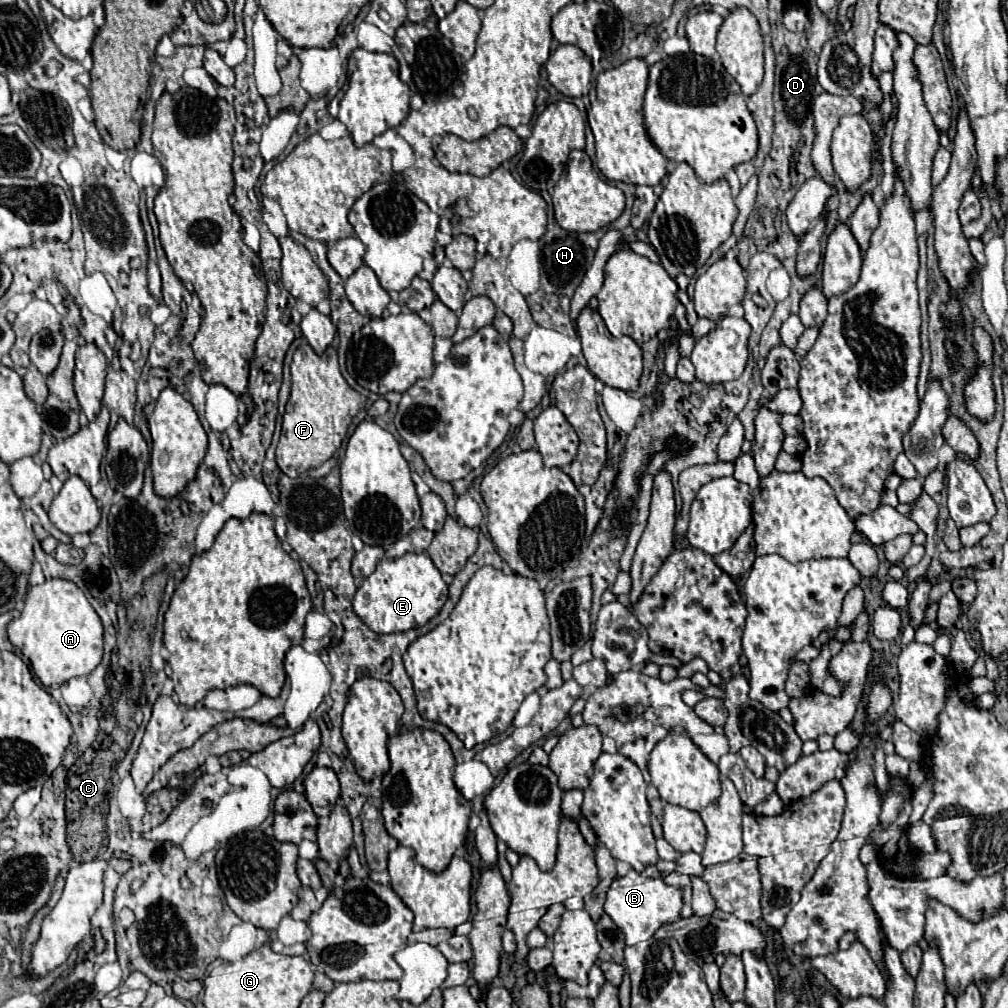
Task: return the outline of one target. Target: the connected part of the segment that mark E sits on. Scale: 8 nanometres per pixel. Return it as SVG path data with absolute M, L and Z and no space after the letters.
M407 553L395 561L383 559L363 581L353 599L355 615L375 633L389 635L429 623L447 601L447 583L429 555Z

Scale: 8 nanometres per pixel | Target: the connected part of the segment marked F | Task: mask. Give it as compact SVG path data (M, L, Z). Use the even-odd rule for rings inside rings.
M301 343L299 349L293 355L293 363L291 363L291 397L283 415L283 427L281 427L281 439L277 445L277 465L283 473L287 473L289 477L297 477L303 471L309 471L313 467L319 467L321 463L325 463L327 459L331 459L337 449L341 447L347 429L353 421L353 417L365 409L367 399L357 393L355 389L351 389L347 385L347 381L343 379L341 371L339 371L339 362L337 351L333 347L329 347L323 355L317 355L309 343Z

